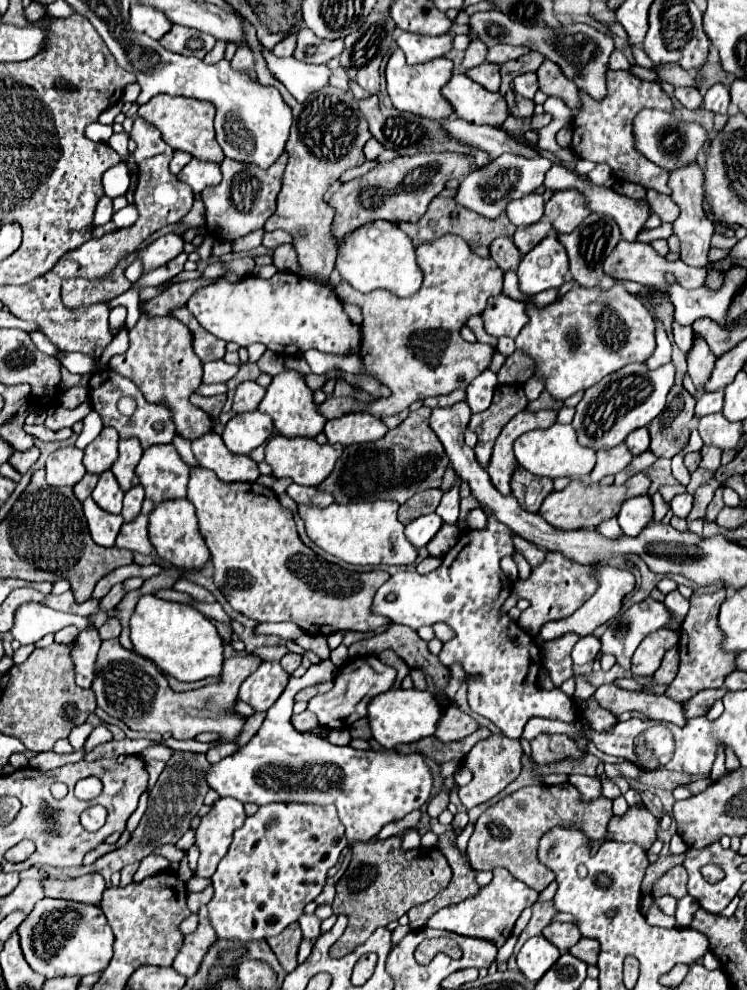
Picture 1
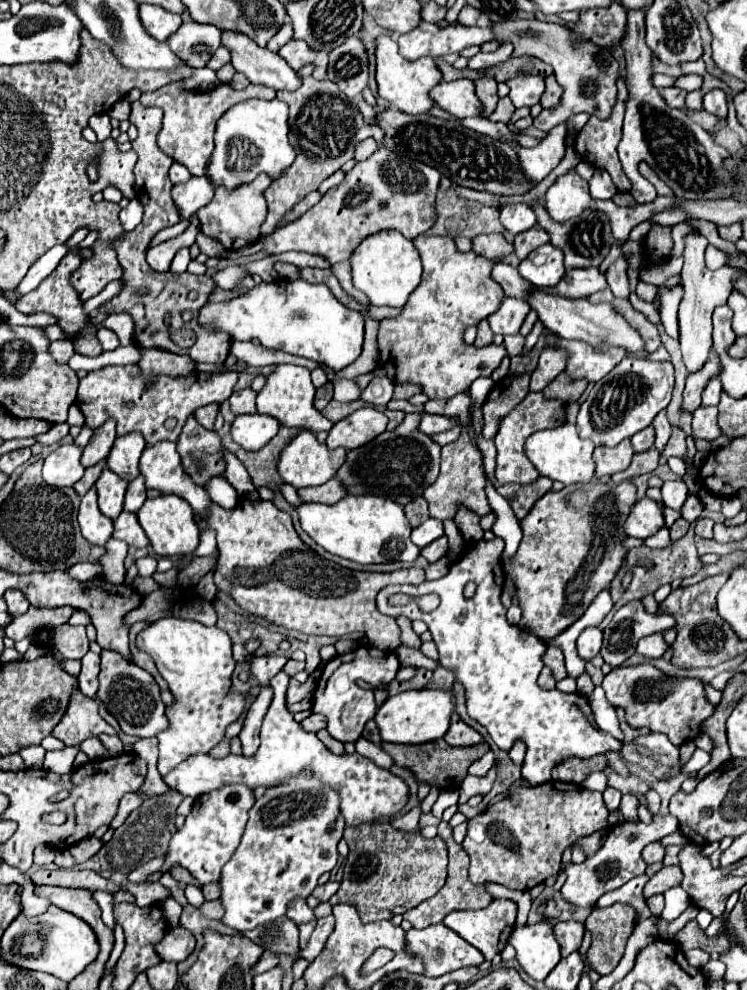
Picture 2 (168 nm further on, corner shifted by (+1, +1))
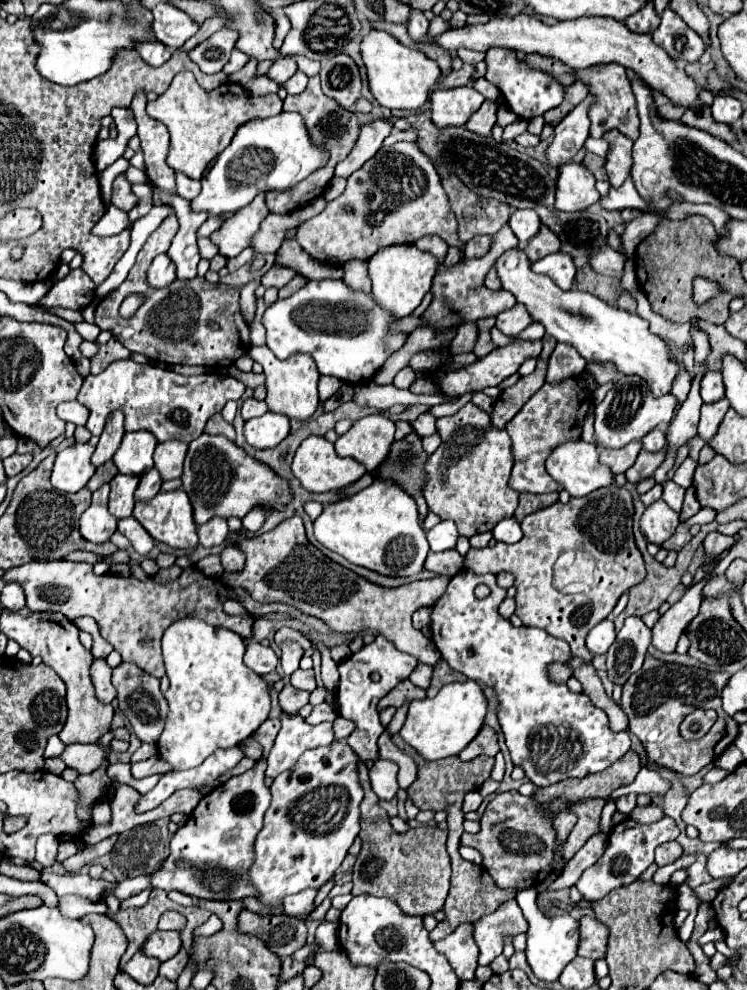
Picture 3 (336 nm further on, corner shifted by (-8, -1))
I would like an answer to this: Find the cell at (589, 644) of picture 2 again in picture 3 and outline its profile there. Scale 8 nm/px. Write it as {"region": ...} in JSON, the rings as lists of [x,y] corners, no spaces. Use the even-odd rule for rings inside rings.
{"region":[[[611,618],[599,622],[587,634],[587,648],[593,654],[605,654],[613,642],[615,642],[615,628],[613,628],[613,620]]]}

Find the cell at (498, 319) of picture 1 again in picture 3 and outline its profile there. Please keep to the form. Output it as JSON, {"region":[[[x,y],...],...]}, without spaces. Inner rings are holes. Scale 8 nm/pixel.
{"region":[[[515,304],[511,310],[505,310],[497,316],[497,328],[511,338],[517,338],[519,332],[523,332],[531,324],[529,312],[523,308],[523,304]]]}

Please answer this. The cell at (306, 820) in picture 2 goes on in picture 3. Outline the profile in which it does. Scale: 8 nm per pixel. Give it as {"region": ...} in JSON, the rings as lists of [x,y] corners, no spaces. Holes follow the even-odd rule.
{"region":[[[333,740],[325,748],[303,752],[295,766],[281,772],[271,784],[271,806],[265,814],[265,826],[255,840],[255,862],[249,870],[253,886],[259,890],[259,900],[267,906],[281,906],[281,898],[305,888],[321,888],[333,878],[335,870],[347,856],[349,846],[359,834],[359,804],[363,788],[357,774],[359,756],[345,740]]]}

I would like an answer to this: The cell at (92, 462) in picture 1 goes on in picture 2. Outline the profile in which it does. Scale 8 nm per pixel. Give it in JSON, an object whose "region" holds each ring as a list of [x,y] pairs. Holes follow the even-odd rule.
{"region":[[[106,420],[98,430],[94,430],[92,440],[84,448],[82,466],[88,468],[88,466],[94,466],[100,460],[104,460],[110,454],[112,446],[114,446],[114,440],[116,440],[116,422],[114,420]]]}

